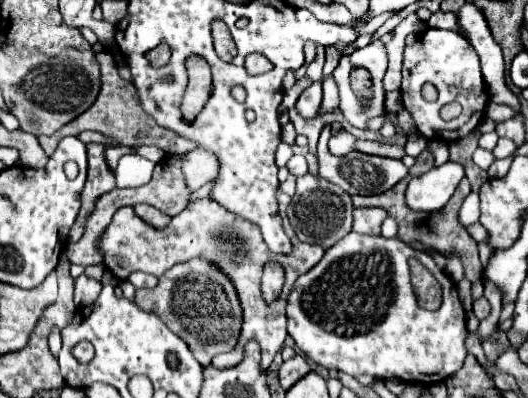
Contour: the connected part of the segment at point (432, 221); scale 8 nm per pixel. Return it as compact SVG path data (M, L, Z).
M425 148L423 156L417 158L415 166L409 170L409 174L407 174L401 182L397 182L391 190L387 190L387 192L383 192L383 194L377 194L377 196L353 196L353 206L355 206L355 208L363 208L363 206L381 206L381 208L385 208L387 214L393 216L393 218L397 220L397 224L399 224L399 234L397 234L397 238L401 238L401 240L407 242L407 244L413 242L413 240L419 240L419 242L423 242L427 248L433 248L433 250L441 252L443 256L447 256L449 250L457 250L459 256L461 256L461 260L463 260L463 266L465 266L465 278L467 278L469 282L475 282L475 280L481 278L481 264L479 264L479 254L477 254L477 242L475 242L475 240L467 234L467 230L459 224L459 208L461 208L465 196L471 192L469 180L467 180L467 178L461 180L461 184L459 184L457 192L453 194L451 202L449 202L447 208L443 208L441 212L415 212L415 210L407 208L407 204L405 204L407 182L409 182L413 176L417 176L417 174L429 172L429 170L433 168L433 160L435 160L435 158L433 158L433 152L431 152L429 148Z

